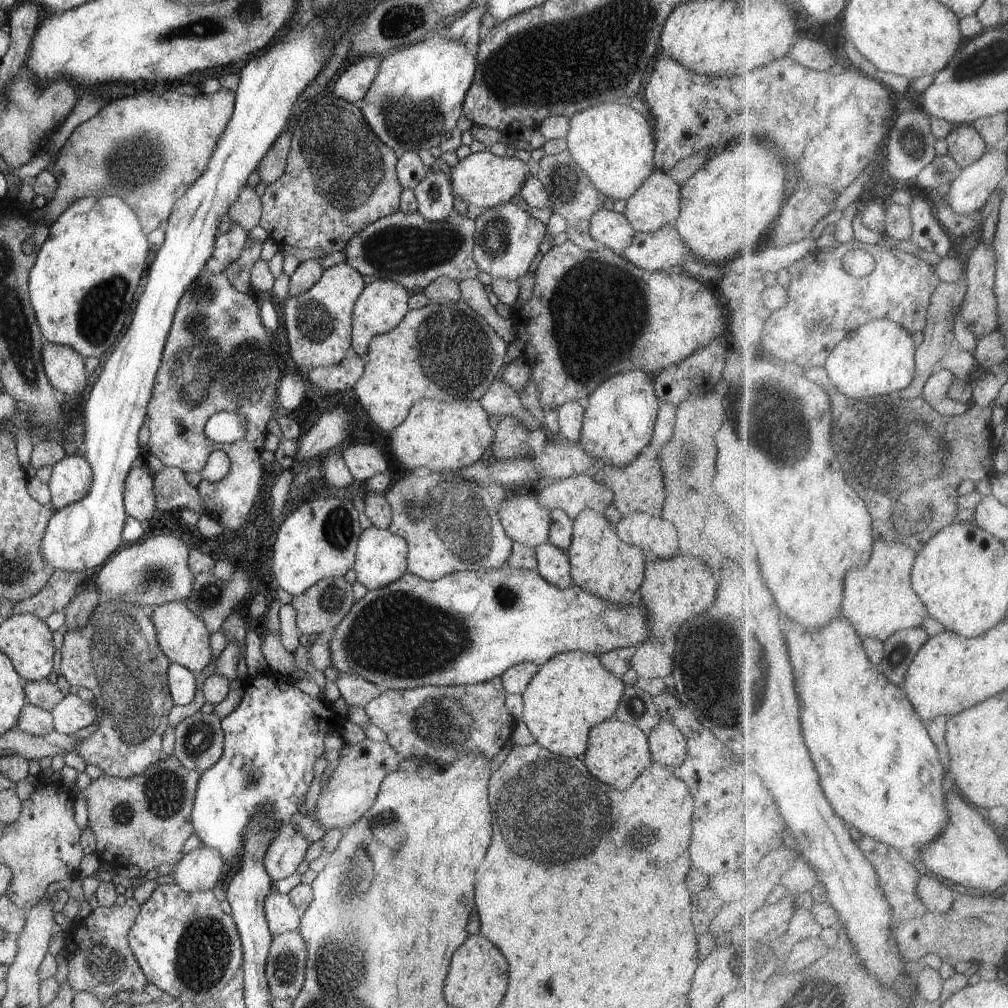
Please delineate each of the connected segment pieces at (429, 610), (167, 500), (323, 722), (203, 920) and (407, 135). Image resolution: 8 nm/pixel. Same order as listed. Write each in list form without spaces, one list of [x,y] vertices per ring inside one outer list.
[[[506,562],[499,569],[488,568],[477,569],[476,571],[460,571],[443,576],[441,579],[435,581],[427,581],[415,574],[407,572],[404,576],[401,576],[398,580],[391,582],[385,587],[370,589],[366,591],[366,594],[362,598],[354,601],[346,616],[331,631],[331,634],[328,635],[328,644],[331,664],[338,670],[341,679],[345,674],[358,675],[385,691],[388,689],[413,689],[423,687],[424,685],[451,687],[454,685],[490,682],[493,678],[500,678],[506,669],[523,662],[533,662],[538,666],[542,666],[549,658],[568,651],[580,651],[599,656],[618,647],[639,646],[642,642],[648,640],[648,638],[649,632],[645,618],[645,608],[639,602],[639,598],[626,606],[616,605],[588,591],[582,590],[574,584],[565,589],[558,588],[546,582],[535,570],[515,569]]]
[[[144,464],[153,476],[154,494],[156,499],[155,509],[168,512],[174,509],[192,509],[203,514],[205,507],[201,502],[197,488],[192,488],[186,482],[186,475],[179,468],[163,467],[155,470]]]
[[[270,671],[246,681],[240,704],[220,721],[224,733],[221,760],[203,772],[197,782],[191,823],[202,846],[218,850],[226,864],[232,862],[243,853],[247,824],[260,805],[271,808],[271,821],[288,823],[305,801],[308,788],[314,780],[314,762],[318,757],[324,757],[324,737],[340,729],[342,720],[339,707],[329,705],[320,697],[310,697],[291,682],[289,675]]]
[[[176,883],[158,885],[141,904],[127,939],[147,981],[182,1002],[218,997],[243,962],[235,922],[222,911],[212,889],[189,893]]]
[[[441,24],[421,43],[385,54],[374,82],[359,103],[370,130],[394,152],[400,148],[404,152],[418,153],[419,150],[439,146],[449,132],[456,129],[456,121],[463,113],[463,102],[474,80],[477,62],[472,54],[466,52],[465,45],[449,41],[443,35],[447,28]]]

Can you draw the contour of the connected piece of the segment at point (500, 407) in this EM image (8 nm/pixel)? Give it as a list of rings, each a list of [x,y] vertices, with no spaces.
[[[494,379],[488,390],[479,398],[482,408],[490,415],[515,416],[532,432],[540,427],[528,409],[522,406],[515,388],[500,379]]]

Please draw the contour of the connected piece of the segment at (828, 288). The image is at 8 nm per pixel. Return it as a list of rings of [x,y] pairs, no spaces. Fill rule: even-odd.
[[[854,239],[849,243],[842,243],[834,251],[817,249],[806,258],[797,260],[790,266],[792,271],[792,302],[790,306],[780,311],[773,311],[772,316],[766,322],[763,340],[758,350],[776,357],[782,362],[798,362],[806,370],[814,366],[827,366],[828,358],[840,346],[840,343],[848,335],[856,332],[864,324],[874,322],[876,319],[890,319],[907,328],[912,334],[923,332],[925,334],[931,323],[931,308],[933,298],[938,287],[944,282],[936,266],[900,248],[889,249],[884,246],[871,245]],[[866,248],[877,256],[877,267],[867,277],[857,277],[850,274],[844,266],[844,256],[852,250]]]

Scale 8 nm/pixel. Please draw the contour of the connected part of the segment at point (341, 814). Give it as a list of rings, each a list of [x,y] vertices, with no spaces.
[[[368,738],[344,744],[339,753],[338,766],[333,770],[328,785],[322,788],[316,805],[311,806],[309,816],[317,820],[320,830],[329,832],[338,828],[344,834],[374,804],[382,780],[398,768],[402,758],[388,741],[373,741]]]

